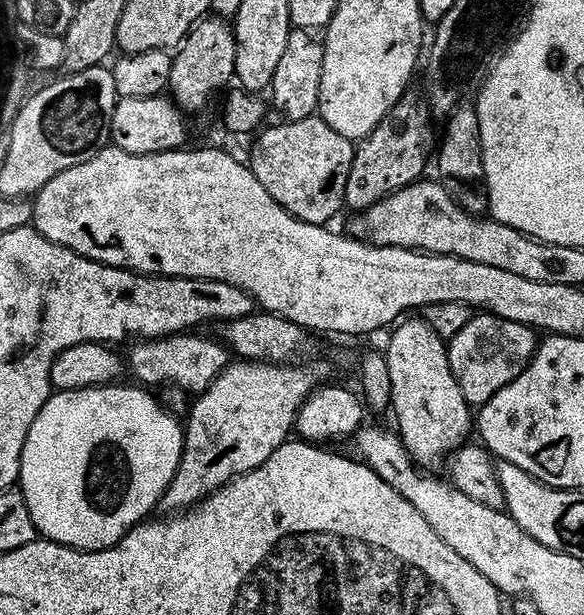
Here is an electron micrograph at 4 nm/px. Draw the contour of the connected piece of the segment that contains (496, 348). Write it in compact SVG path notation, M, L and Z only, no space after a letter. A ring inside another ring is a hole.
M494 317L482 318L486 319L471 318L470 324L456 333L456 337L448 343L454 379L467 403L471 405L487 403L495 391L511 383L520 368L534 358L536 350L536 338L529 331L529 326L526 328L518 323L497 323Z

